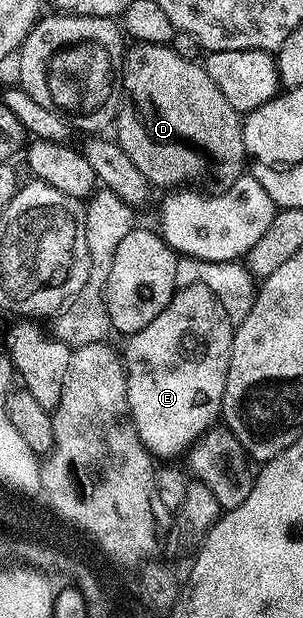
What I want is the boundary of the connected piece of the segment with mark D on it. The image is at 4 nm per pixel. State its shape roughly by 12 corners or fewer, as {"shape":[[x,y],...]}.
{"shape":[[126,50],[115,138],[154,188],[227,190],[242,122],[200,62]]}

